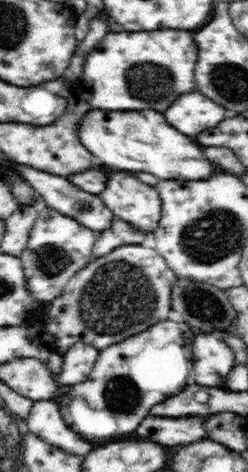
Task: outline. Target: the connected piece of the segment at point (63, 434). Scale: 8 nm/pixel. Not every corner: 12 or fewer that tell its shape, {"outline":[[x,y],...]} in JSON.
{"outline":[[57,398],[33,402],[30,432],[72,455],[96,448],[66,425]]}

